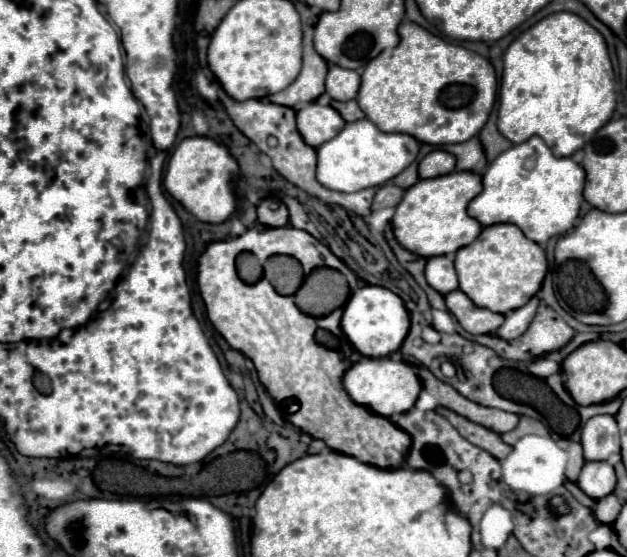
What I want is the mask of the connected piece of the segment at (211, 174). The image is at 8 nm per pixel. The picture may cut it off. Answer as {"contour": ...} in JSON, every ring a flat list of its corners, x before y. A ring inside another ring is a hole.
{"contour":[[188,137,178,143,168,161,164,187,176,201,184,205,186,211,196,215,200,221,224,223,236,209,236,199,232,191,232,181,236,173,238,173,238,163,214,139]]}

